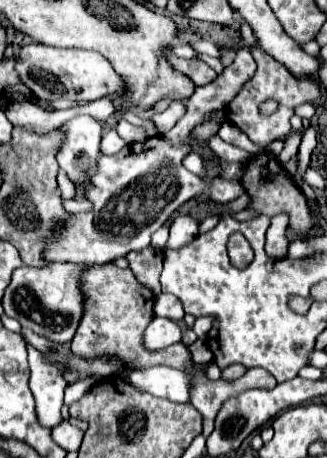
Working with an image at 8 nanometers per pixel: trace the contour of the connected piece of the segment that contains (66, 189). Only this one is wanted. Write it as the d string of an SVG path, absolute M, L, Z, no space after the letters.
M58 172L58 186L60 186L60 190L62 190L62 198L64 198L64 200L74 200L76 188L74 188L74 184L72 184L62 172Z

